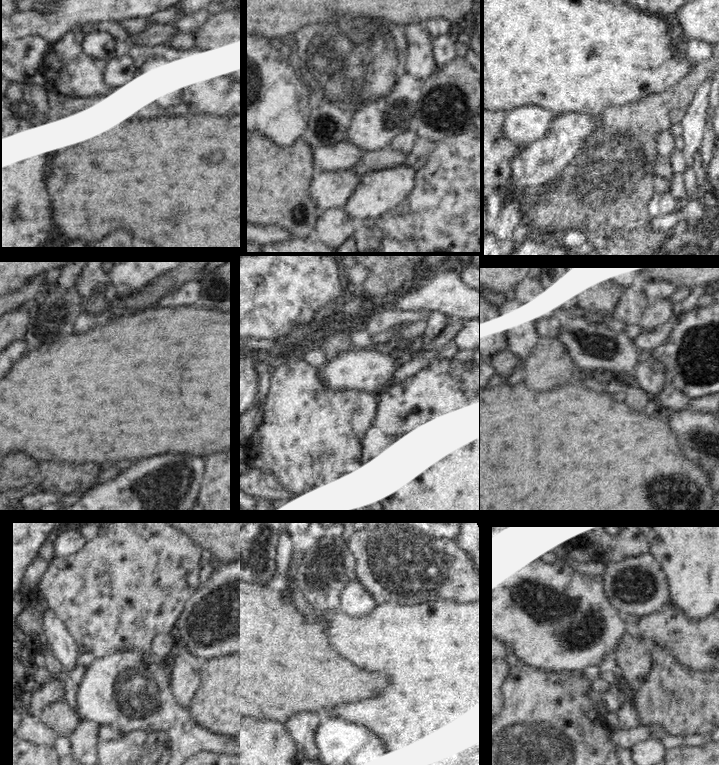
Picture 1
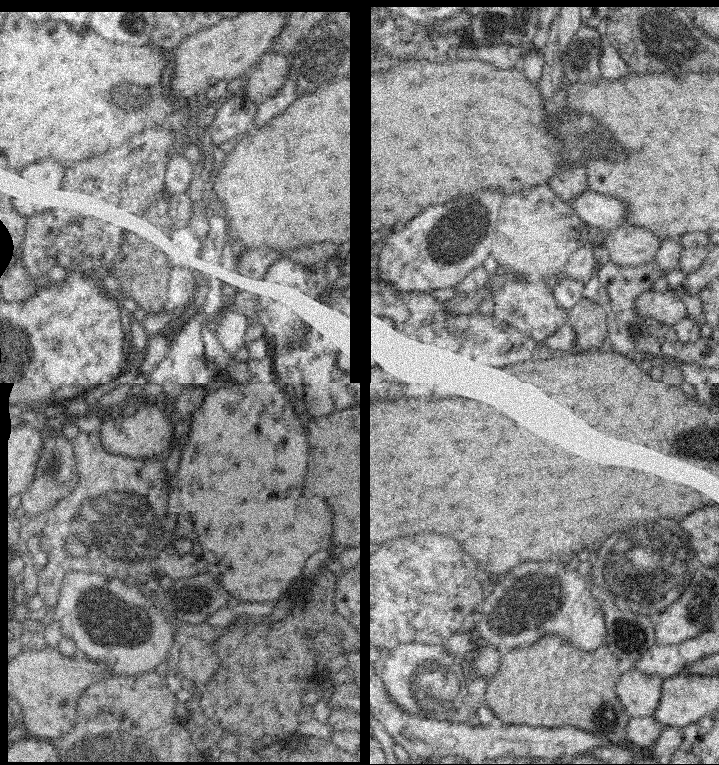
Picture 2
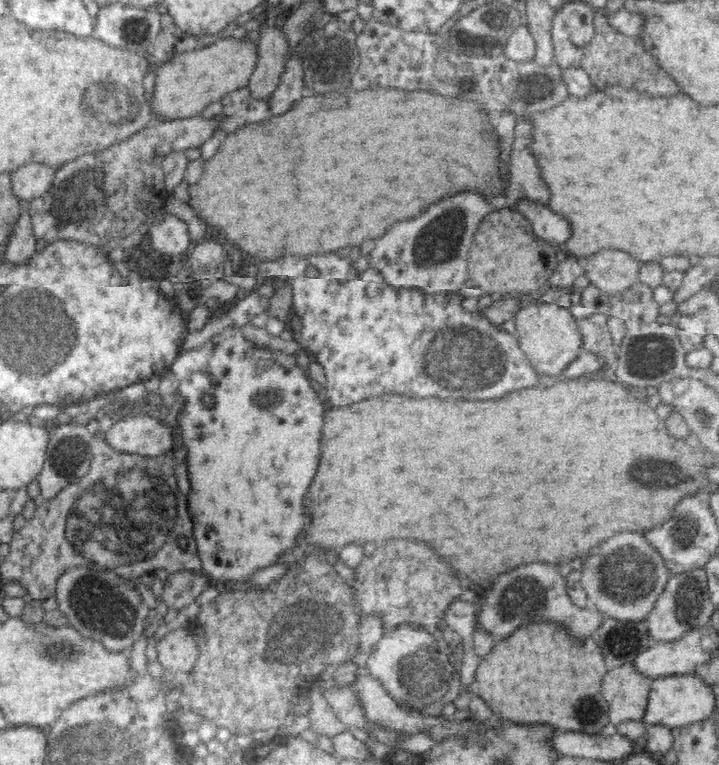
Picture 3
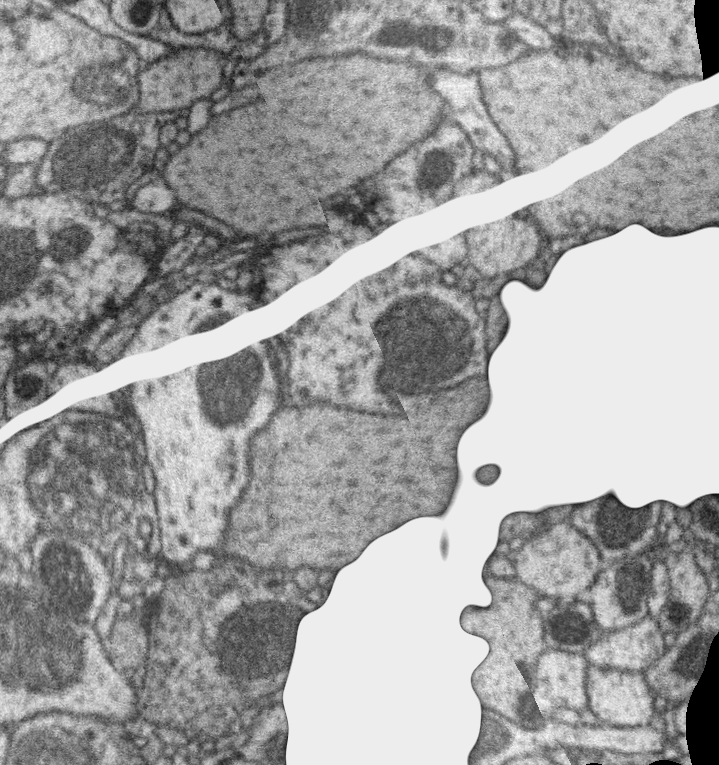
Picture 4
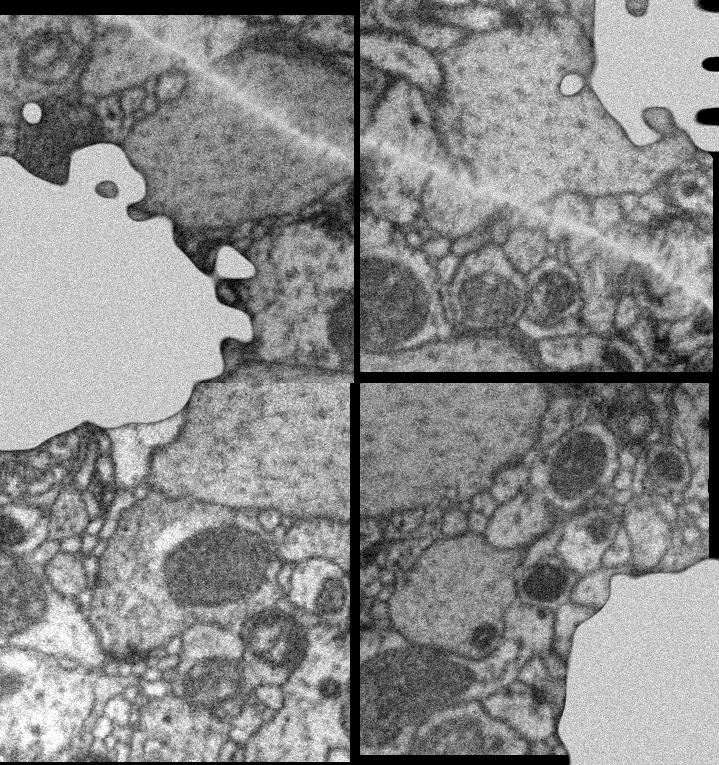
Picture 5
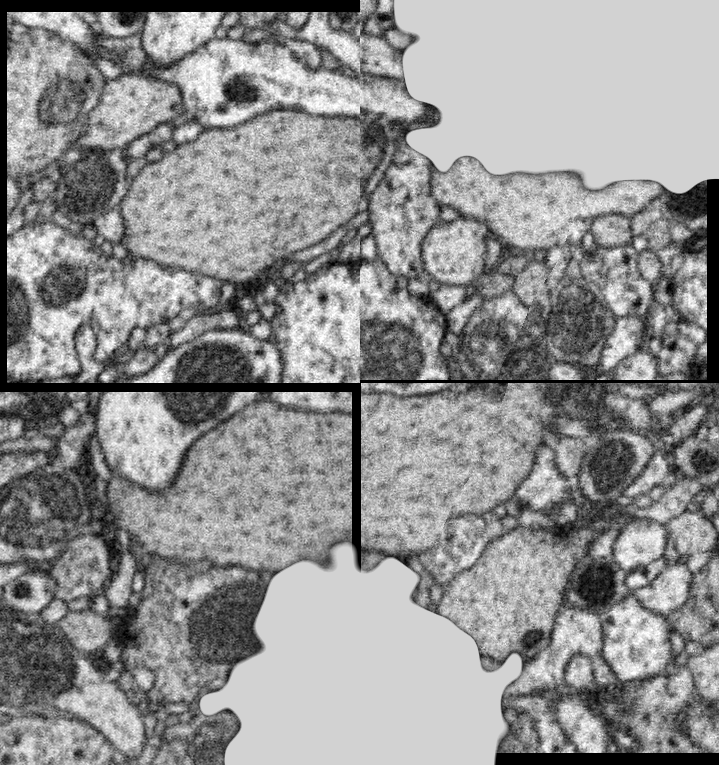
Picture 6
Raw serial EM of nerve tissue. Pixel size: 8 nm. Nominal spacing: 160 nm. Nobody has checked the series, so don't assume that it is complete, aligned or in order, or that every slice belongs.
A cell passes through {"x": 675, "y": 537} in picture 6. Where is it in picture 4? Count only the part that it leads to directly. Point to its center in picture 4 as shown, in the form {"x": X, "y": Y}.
{"x": 690, "y": 590}

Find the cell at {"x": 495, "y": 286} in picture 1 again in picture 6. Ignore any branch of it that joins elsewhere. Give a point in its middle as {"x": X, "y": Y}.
{"x": 455, "y": 254}

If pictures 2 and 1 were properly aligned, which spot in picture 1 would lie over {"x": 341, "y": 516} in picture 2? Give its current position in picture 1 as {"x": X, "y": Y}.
{"x": 52, "y": 222}

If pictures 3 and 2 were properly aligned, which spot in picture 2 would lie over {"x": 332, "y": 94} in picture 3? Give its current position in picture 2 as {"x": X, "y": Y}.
{"x": 333, "y": 78}

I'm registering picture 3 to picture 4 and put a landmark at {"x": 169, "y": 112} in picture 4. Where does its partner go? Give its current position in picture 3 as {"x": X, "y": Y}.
{"x": 171, "y": 130}

